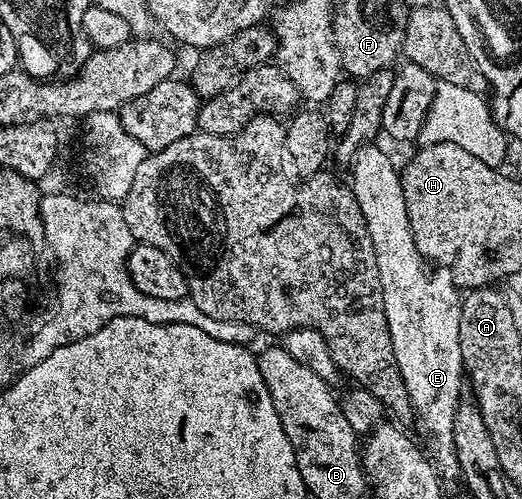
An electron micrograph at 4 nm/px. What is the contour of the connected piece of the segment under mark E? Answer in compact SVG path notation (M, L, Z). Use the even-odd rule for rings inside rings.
M371 142L356 150L349 165L348 184L360 206L360 214L364 214L368 238L372 238L372 250L376 250L376 270L380 270L382 301L394 365L400 370L400 378L408 390L413 415L418 415L423 434L430 436L425 447L433 463L439 469L453 469L456 464L454 419L463 399L462 380L464 384L460 350L462 296L449 275L431 267L420 250L416 250L399 169L394 169L389 154L381 152L378 146Z

